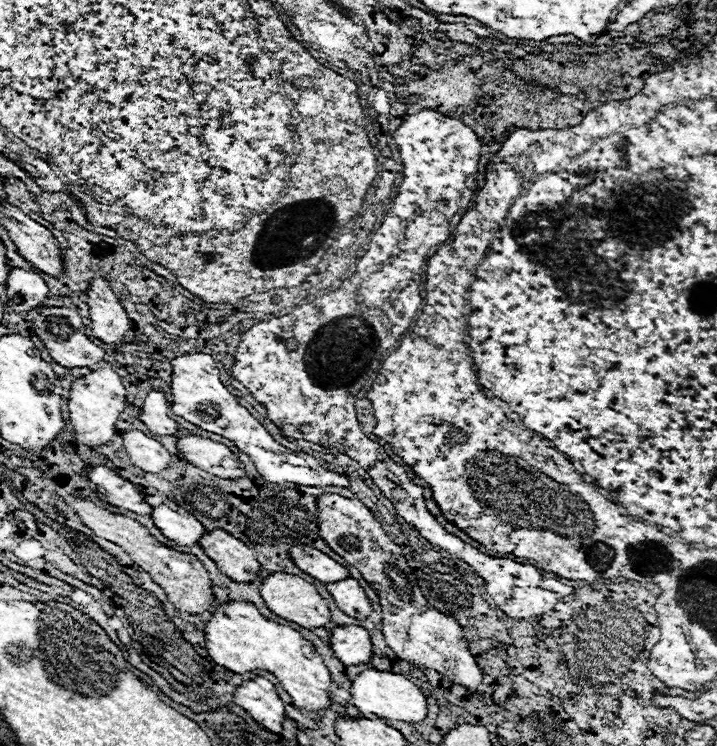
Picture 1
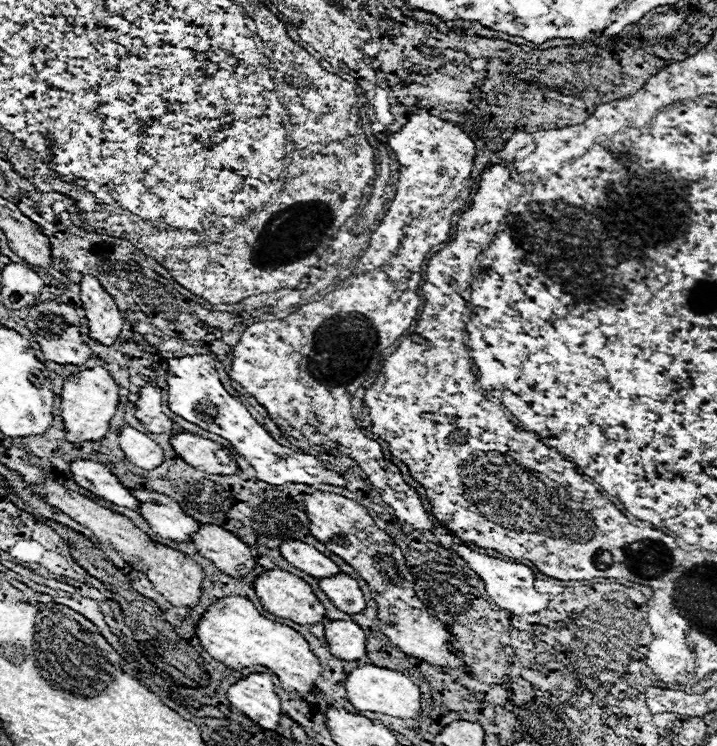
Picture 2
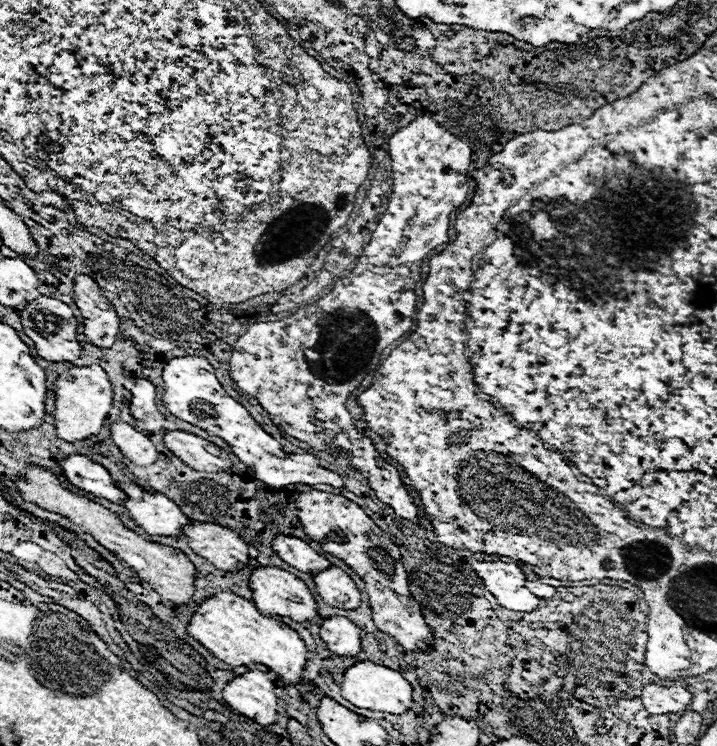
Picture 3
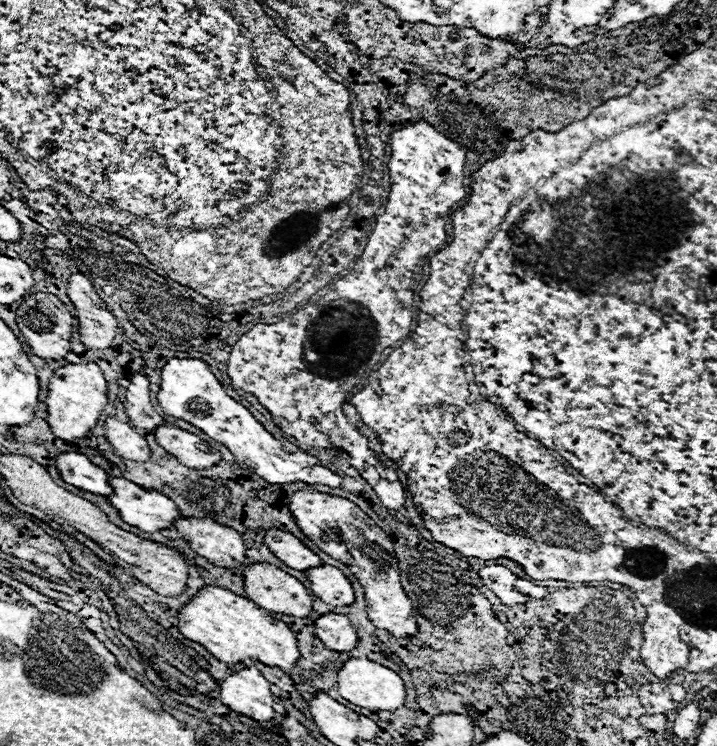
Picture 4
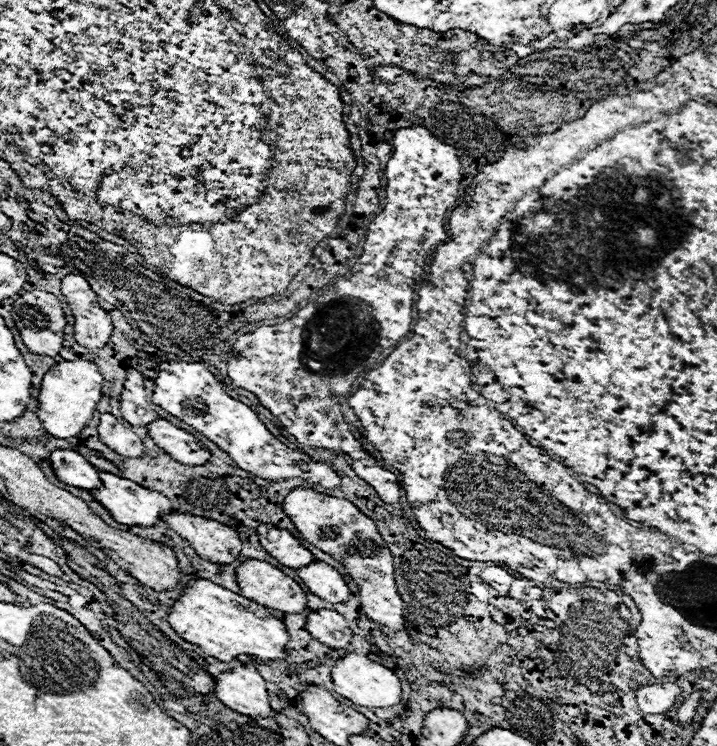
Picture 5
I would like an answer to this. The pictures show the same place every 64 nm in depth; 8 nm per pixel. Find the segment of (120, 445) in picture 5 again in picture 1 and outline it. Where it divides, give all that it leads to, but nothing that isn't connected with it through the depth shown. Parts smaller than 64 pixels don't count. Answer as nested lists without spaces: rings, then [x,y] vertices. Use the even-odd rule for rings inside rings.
[[[140,430],[124,434],[124,448],[132,464],[136,464],[136,468],[144,468],[144,472],[162,472],[162,468],[168,468],[174,458],[158,440]]]

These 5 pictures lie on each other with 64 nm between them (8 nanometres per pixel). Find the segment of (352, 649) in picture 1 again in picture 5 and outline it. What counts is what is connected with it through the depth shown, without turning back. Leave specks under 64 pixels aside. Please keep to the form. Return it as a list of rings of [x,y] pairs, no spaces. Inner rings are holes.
[[[318,610],[308,614],[306,628],[316,640],[328,644],[328,648],[348,648],[354,632],[348,628],[342,614],[334,610]]]

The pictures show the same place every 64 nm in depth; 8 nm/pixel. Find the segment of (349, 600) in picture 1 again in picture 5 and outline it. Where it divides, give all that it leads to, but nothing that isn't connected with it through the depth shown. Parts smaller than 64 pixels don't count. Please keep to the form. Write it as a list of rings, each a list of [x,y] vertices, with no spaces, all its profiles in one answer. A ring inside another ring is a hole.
[[[312,562],[304,568],[298,568],[298,576],[304,580],[308,590],[312,590],[312,594],[328,600],[330,604],[348,602],[352,594],[342,574],[324,562]]]

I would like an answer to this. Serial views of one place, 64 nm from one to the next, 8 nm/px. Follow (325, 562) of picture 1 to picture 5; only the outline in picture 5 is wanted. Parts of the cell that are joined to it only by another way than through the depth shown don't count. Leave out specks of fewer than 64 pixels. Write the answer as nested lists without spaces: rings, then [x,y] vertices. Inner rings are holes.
[[[262,524],[256,532],[258,532],[258,538],[260,538],[260,544],[264,546],[264,550],[274,556],[280,564],[284,566],[290,566],[290,568],[302,568],[302,566],[308,566],[312,564],[316,558],[312,556],[310,550],[306,550],[288,530],[280,530],[280,538],[276,542],[268,540],[268,530],[270,526],[268,524]]]

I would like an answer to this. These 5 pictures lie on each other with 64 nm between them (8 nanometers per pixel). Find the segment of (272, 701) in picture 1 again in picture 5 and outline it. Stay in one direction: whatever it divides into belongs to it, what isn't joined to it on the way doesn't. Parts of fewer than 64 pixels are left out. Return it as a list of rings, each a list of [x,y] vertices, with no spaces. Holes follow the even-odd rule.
[[[252,664],[238,666],[230,672],[216,676],[214,680],[216,696],[234,712],[252,718],[268,718],[272,714],[266,680]]]

